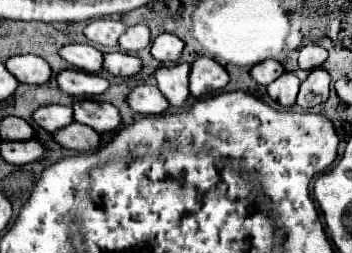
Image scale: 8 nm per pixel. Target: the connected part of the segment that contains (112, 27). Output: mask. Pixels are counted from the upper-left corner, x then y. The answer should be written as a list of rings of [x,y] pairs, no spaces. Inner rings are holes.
[[[94,19],[92,23],[88,23],[84,27],[84,35],[90,41],[112,41],[114,47],[118,45],[118,37],[122,35],[122,31],[126,31],[126,25],[122,21],[114,21],[114,19]]]

